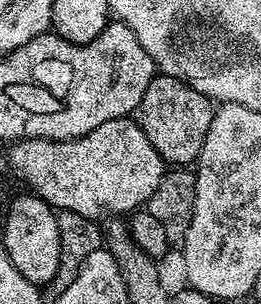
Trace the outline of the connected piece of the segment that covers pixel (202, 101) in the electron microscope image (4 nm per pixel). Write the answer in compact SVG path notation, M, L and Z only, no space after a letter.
M164 74L154 75L153 81L147 86L147 94L143 94L139 109L139 123L143 134L151 141L151 146L159 150L159 154L169 166L189 166L196 161L203 150L203 142L207 142L207 130L211 130L211 118L215 111L214 101L209 97L199 94L187 82L179 78L171 78Z

